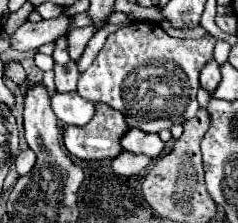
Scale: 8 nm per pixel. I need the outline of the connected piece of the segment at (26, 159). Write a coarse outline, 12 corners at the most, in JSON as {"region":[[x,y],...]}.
{"region":[[32,149],[16,157],[18,175],[26,175],[36,163]]}

